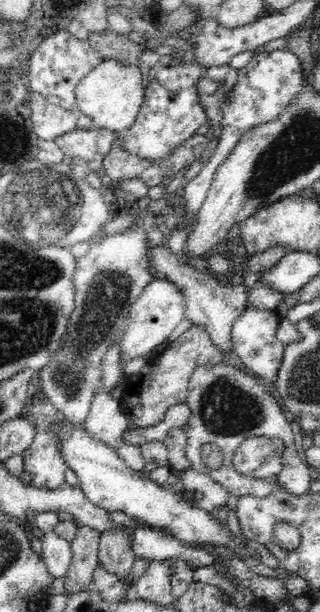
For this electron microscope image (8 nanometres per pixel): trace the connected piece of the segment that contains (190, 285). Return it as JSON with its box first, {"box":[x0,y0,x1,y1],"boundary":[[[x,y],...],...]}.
{"box":[147,242,248,353],"boundary":[[[150,242],[147,249],[152,270],[158,271],[161,277],[167,278],[183,292],[185,301],[184,317],[193,324],[206,328],[215,347],[223,353],[231,353],[234,348],[231,341],[231,329],[236,318],[246,309],[248,289],[244,281],[239,280],[231,285],[220,284],[216,278],[205,274],[196,263],[183,260],[182,255],[174,254],[168,244],[158,246]]]}

